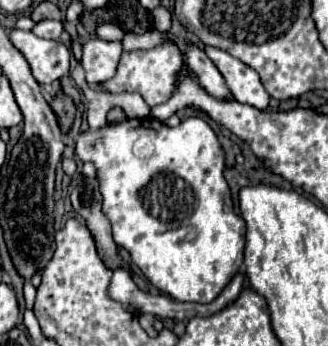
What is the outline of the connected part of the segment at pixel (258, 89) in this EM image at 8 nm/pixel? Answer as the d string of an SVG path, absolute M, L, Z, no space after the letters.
M205 47L205 53L215 63L219 73L223 75L235 101L251 105L261 111L267 109L269 95L263 89L259 75L251 67L247 67L245 63L241 63L239 59L235 59L233 55L229 55L227 51L217 49L217 47Z

